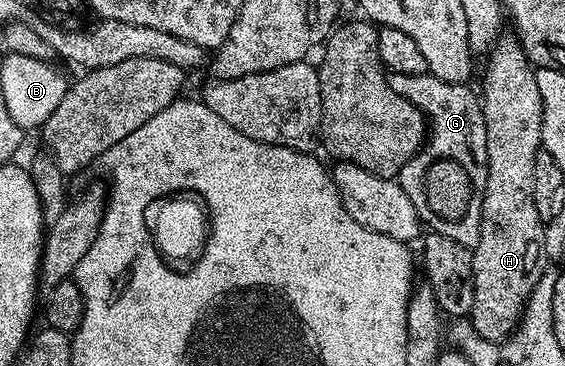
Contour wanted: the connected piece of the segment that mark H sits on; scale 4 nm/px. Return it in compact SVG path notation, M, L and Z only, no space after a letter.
M500 38L490 55L486 56L487 68L483 71L481 102L487 134L487 180L483 194L481 237L471 257L473 261L473 309L469 322L472 329L490 343L498 343L508 338L518 327L529 297L535 292L535 287L545 270L543 254L545 224L537 213L537 205L533 201L533 161L543 142L541 137L543 98L541 89L537 89L536 68L527 60L522 43L518 38L507 38Z

